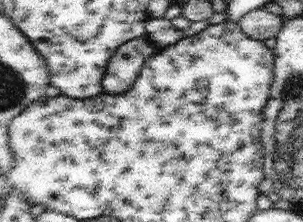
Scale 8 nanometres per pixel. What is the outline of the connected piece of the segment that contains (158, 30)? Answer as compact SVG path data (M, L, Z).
M167 17L161 19L152 18L148 23L147 36L156 45L165 48L179 43L186 37L194 36L202 32L209 25L207 20L193 21L190 27L183 30L177 29L177 27L173 25L173 21Z

